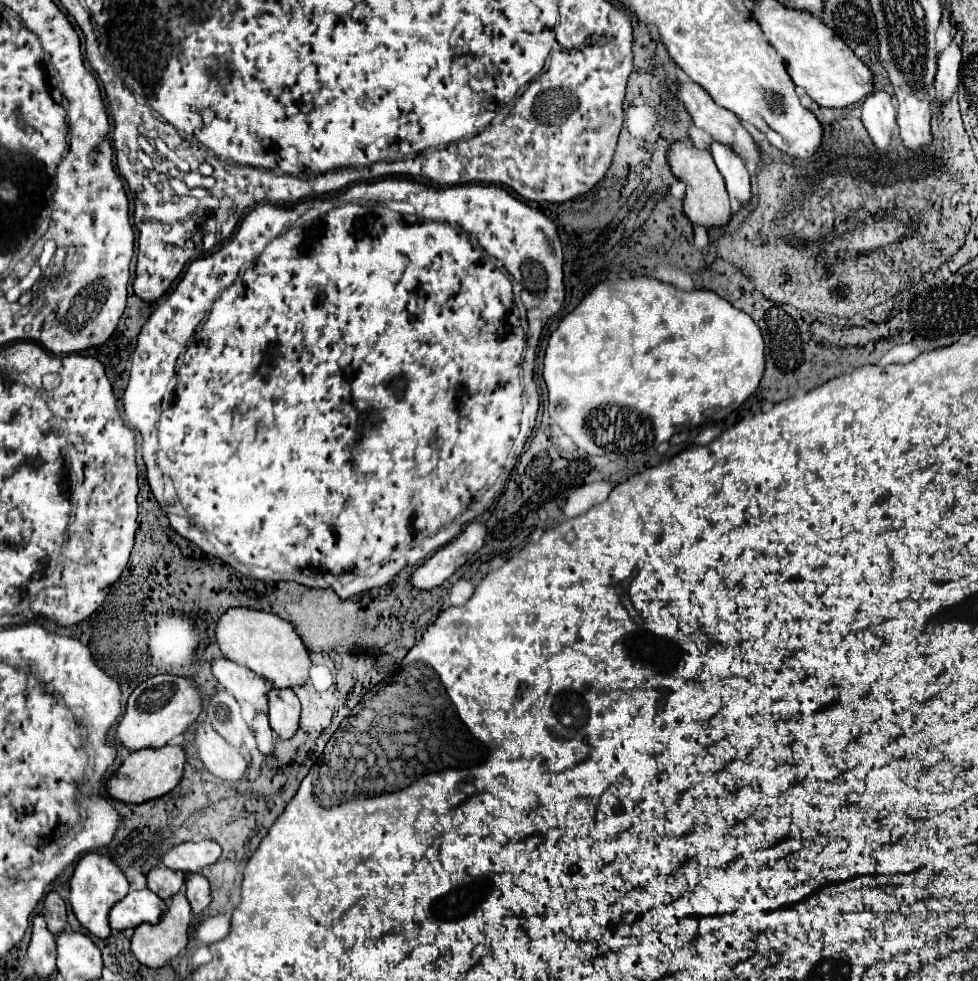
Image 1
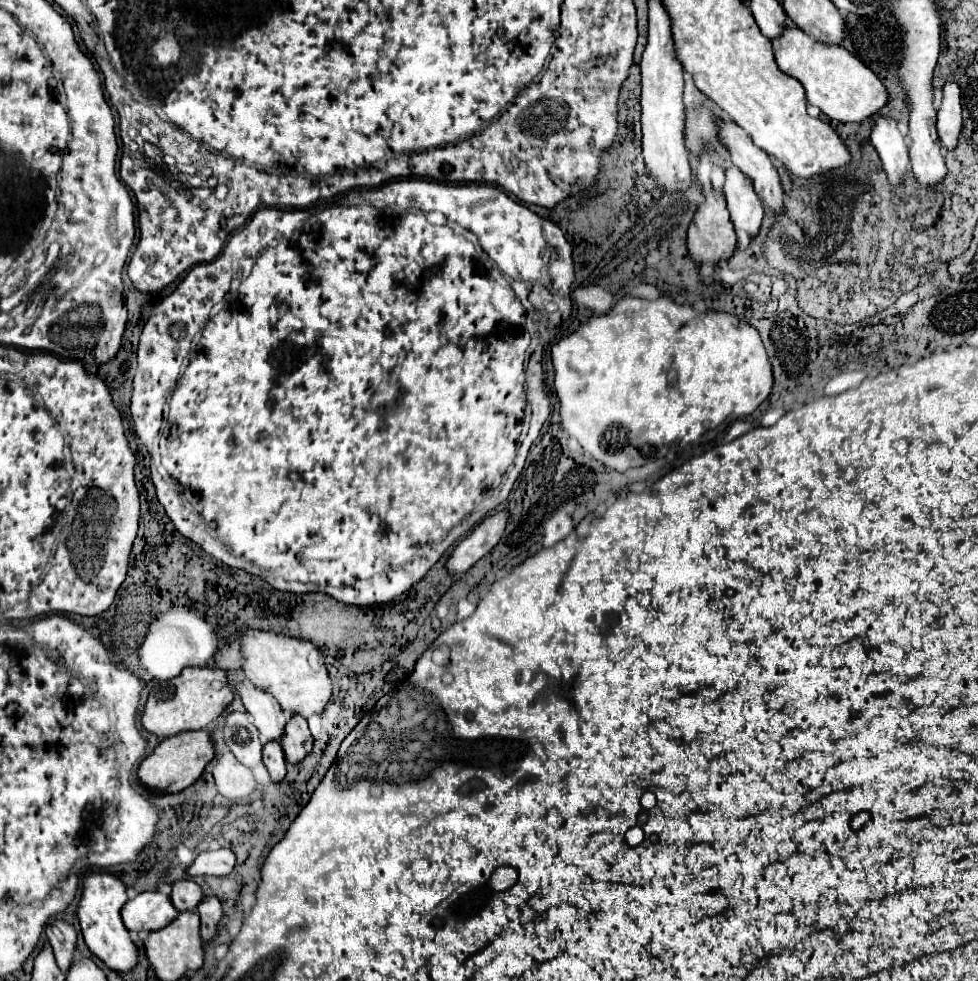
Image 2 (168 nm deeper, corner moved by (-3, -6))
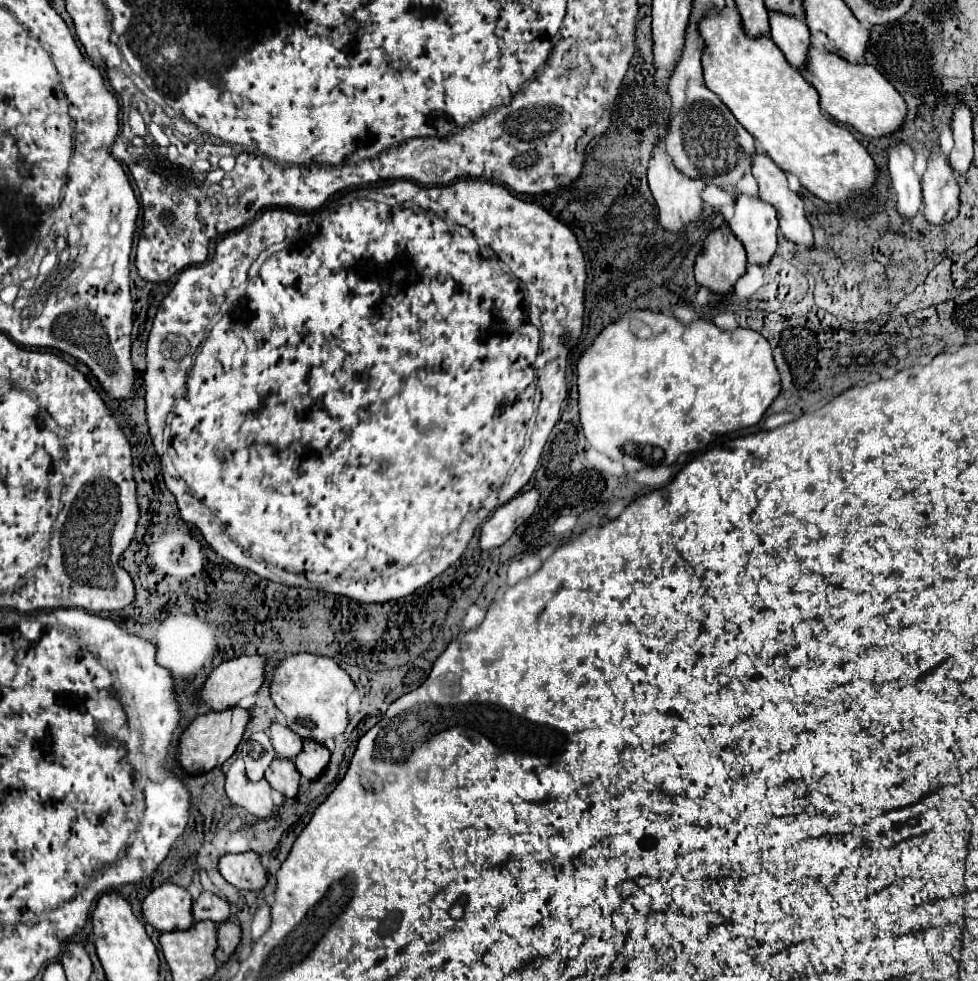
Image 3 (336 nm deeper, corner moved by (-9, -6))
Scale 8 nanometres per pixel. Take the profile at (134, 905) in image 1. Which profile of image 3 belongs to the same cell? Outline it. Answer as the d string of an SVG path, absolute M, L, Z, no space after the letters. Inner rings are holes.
M167 883L153 889L143 901L143 919L161 933L193 927L193 897L185 887Z

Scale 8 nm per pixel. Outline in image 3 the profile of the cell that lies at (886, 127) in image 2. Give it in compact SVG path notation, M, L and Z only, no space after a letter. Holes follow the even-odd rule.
M897 143L889 149L889 171L897 195L897 211L903 219L909 221L923 205L921 183L913 171L913 151L909 145Z

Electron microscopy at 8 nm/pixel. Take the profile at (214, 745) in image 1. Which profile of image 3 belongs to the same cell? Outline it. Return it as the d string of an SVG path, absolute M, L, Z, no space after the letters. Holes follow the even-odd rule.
M241 757L233 761L227 771L225 791L231 803L245 809L249 815L257 819L267 819L269 815L273 815L273 799L271 799L269 783L265 779L261 783L249 781Z

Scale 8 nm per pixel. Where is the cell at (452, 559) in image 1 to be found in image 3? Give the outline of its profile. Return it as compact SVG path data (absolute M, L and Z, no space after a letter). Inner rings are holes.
M529 489L509 503L501 505L481 527L481 549L493 549L501 547L513 533L515 529L533 515L539 503L539 491Z

